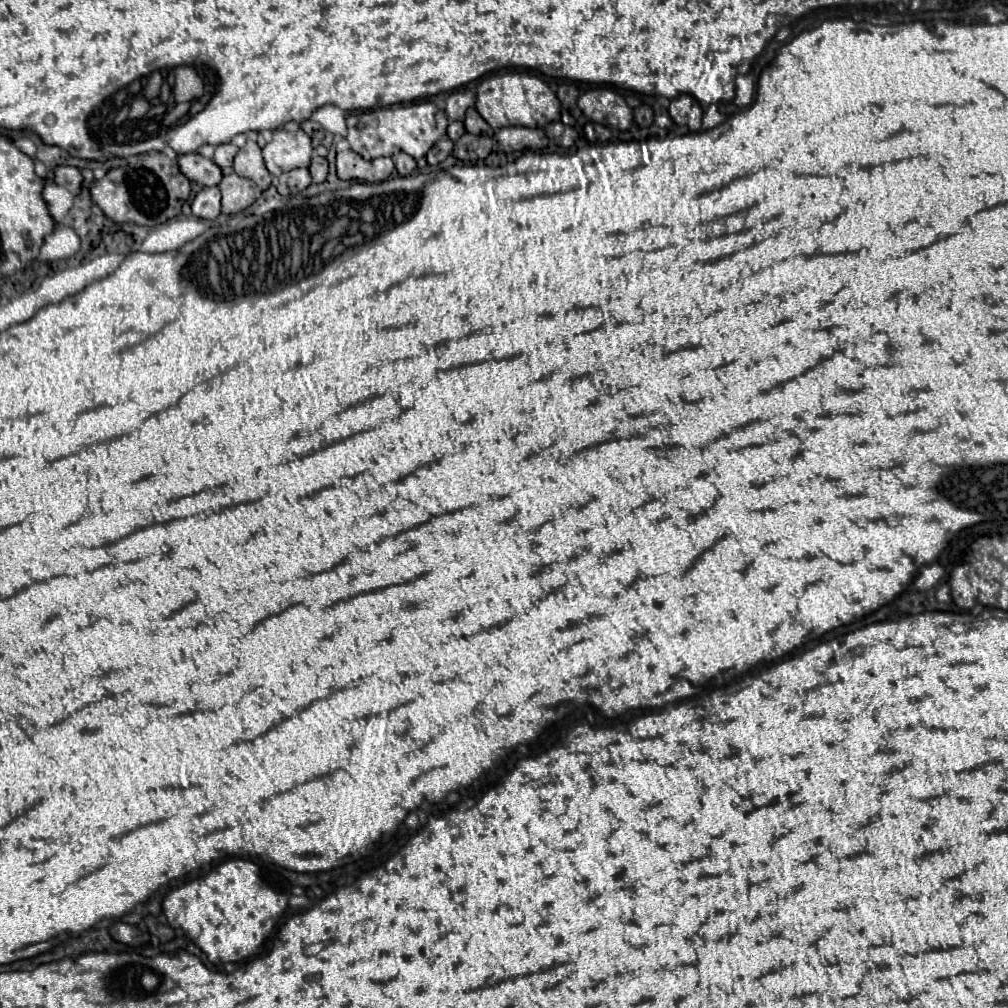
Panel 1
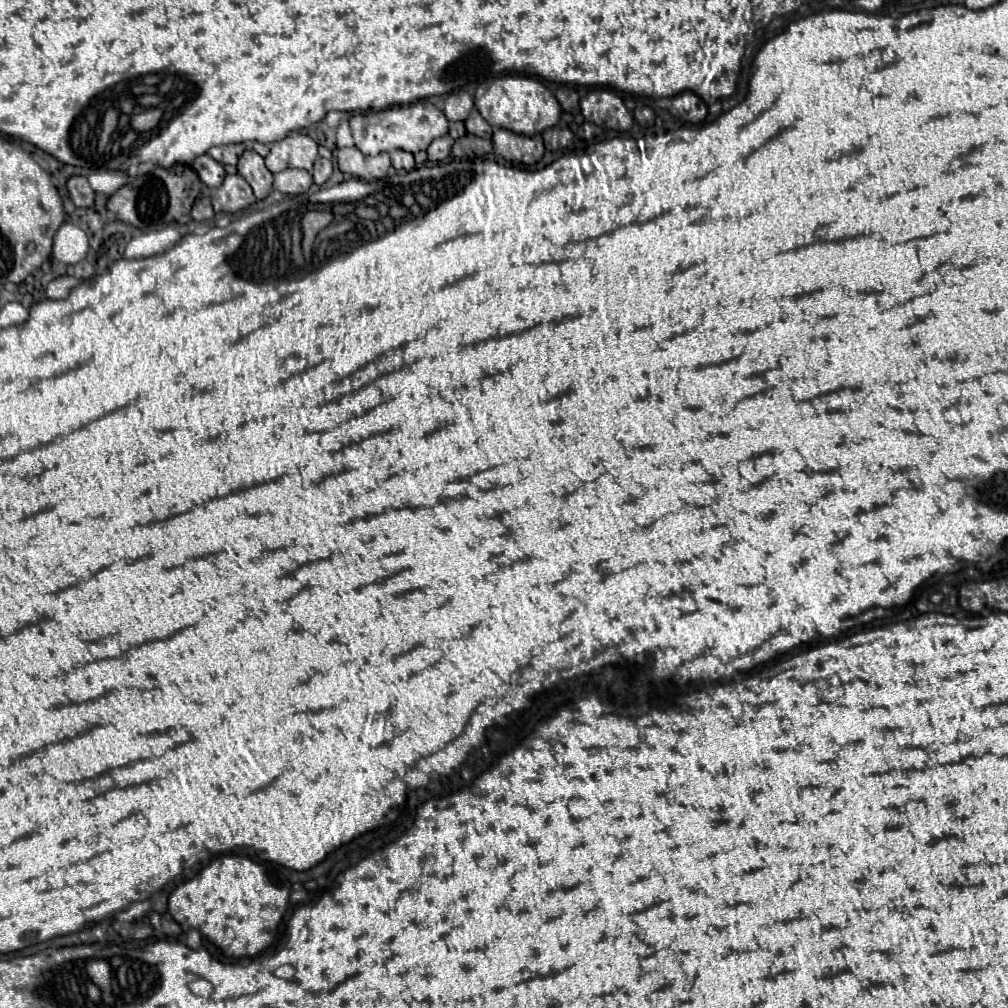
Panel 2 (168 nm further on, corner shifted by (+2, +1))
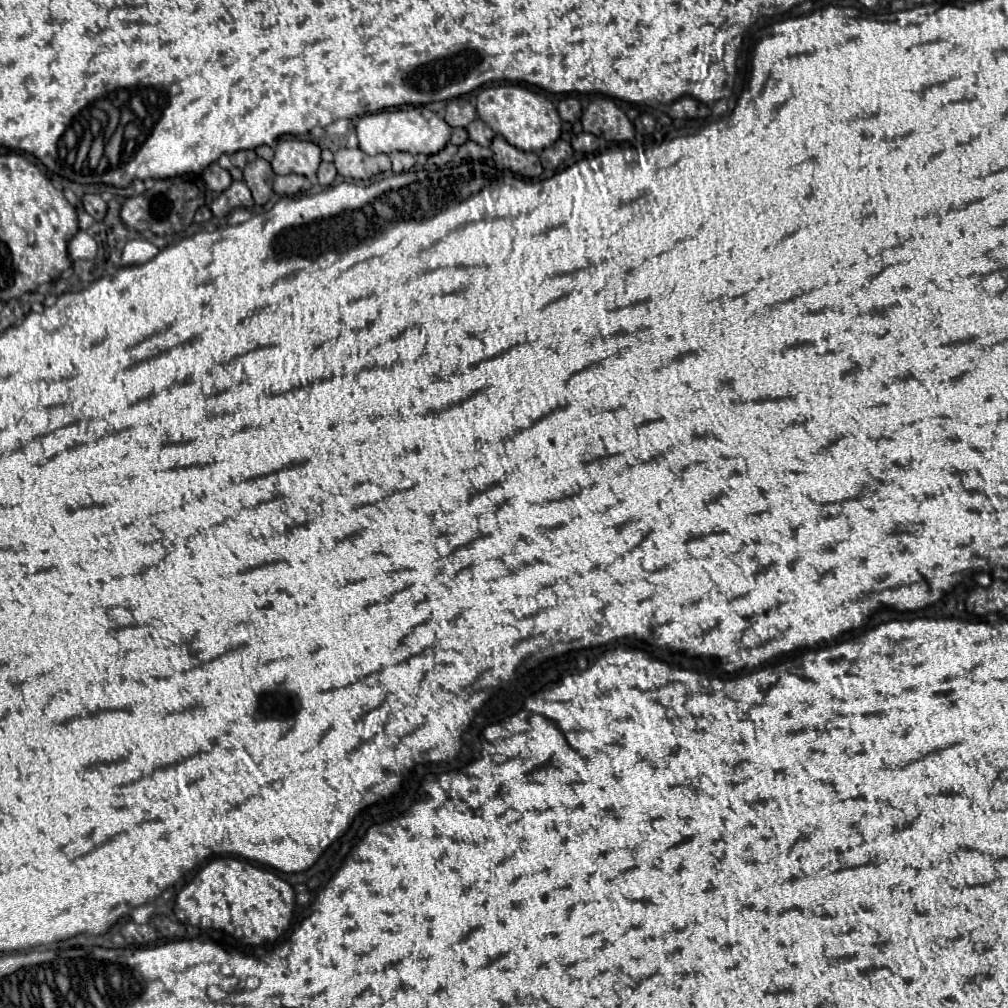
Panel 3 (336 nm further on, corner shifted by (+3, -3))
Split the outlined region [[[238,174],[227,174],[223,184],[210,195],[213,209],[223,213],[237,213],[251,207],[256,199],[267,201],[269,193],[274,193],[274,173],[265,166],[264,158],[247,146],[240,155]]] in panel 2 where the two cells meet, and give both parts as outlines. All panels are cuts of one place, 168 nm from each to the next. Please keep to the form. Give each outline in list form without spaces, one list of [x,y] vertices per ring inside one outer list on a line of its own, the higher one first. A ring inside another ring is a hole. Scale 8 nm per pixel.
[[[247,146],[240,155],[237,165],[238,175],[241,175],[254,191],[257,200],[267,201],[269,193],[274,193],[274,173],[265,166],[264,158]]]
[[[227,174],[223,184],[210,195],[213,199],[213,209],[223,213],[237,213],[251,207],[256,197],[249,183],[241,175]]]

